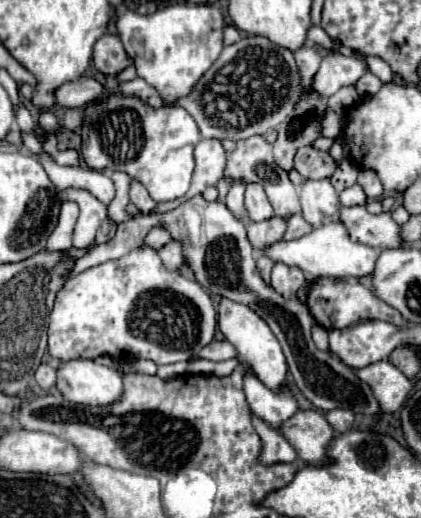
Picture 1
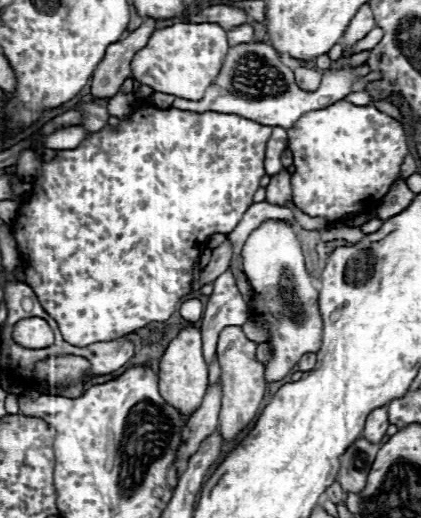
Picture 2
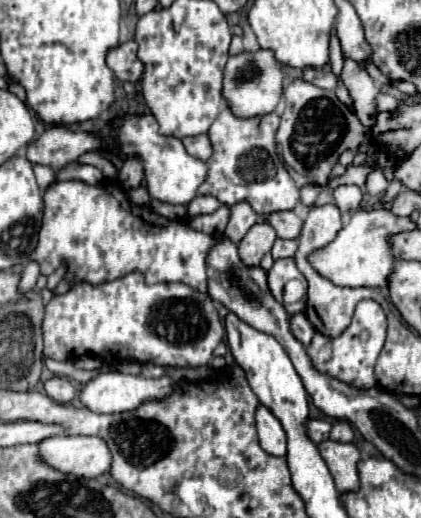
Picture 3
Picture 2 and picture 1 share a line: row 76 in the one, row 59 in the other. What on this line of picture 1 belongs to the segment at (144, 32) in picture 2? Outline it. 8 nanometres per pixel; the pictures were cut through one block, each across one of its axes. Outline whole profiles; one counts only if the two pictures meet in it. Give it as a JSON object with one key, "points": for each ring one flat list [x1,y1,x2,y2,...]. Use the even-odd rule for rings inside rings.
{"points":[[104,34,96,40,92,62,102,74,110,76,116,76,122,68,132,64,132,60,124,52,122,42,118,42,116,34]]}

